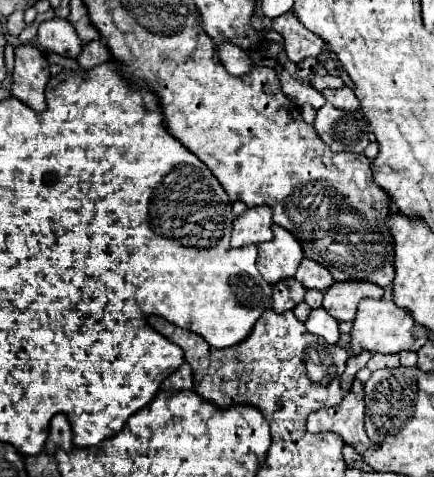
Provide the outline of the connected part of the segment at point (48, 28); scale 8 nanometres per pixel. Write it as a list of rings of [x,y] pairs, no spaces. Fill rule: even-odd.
[[[58,17],[40,23],[38,43],[44,51],[58,53],[64,57],[78,57],[78,53],[82,51],[82,43],[74,27],[66,19],[58,19]]]

